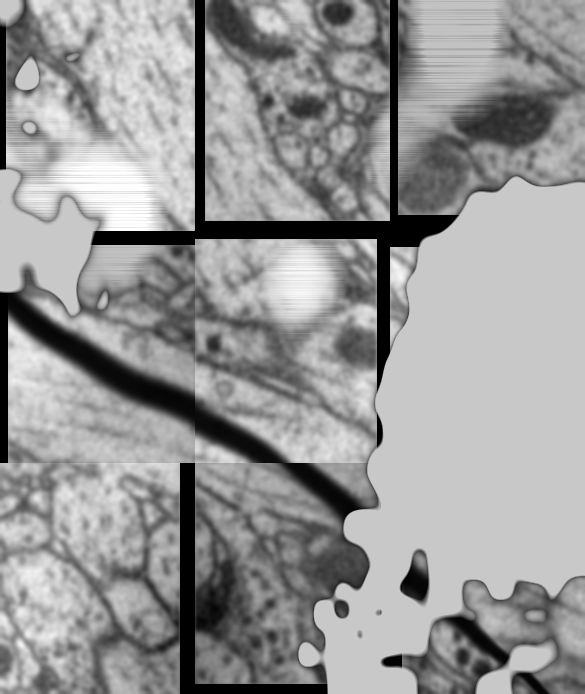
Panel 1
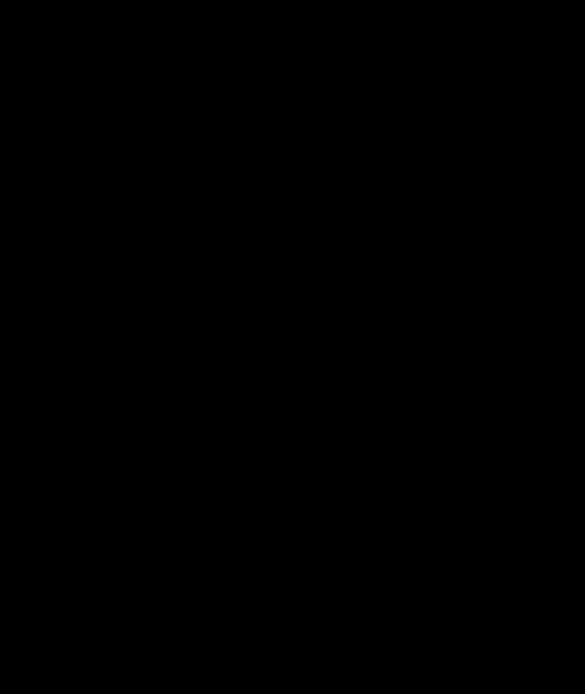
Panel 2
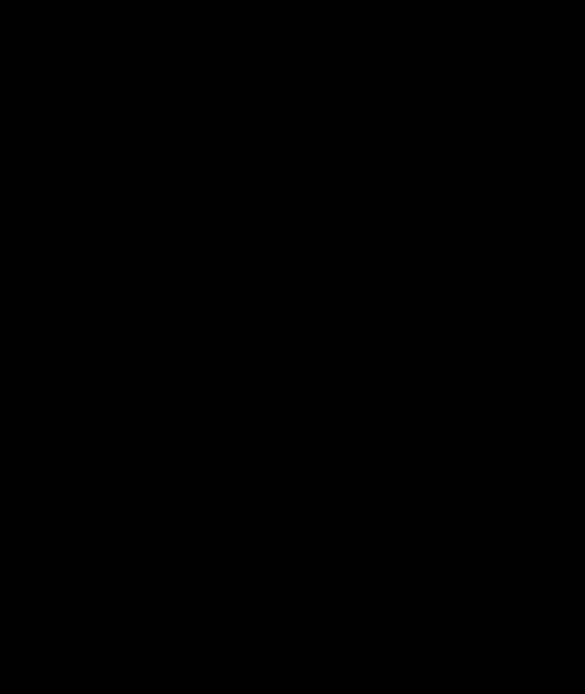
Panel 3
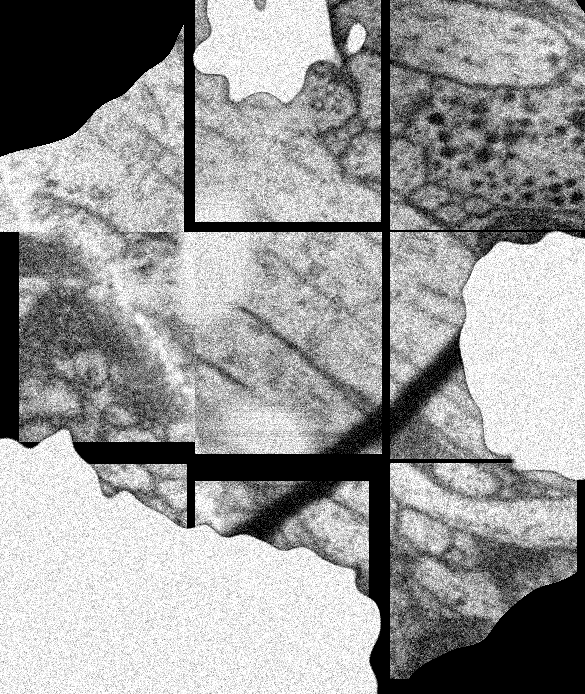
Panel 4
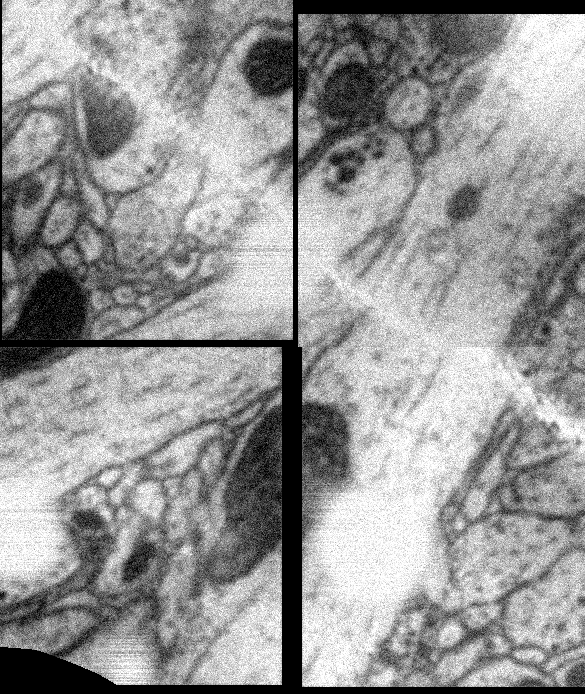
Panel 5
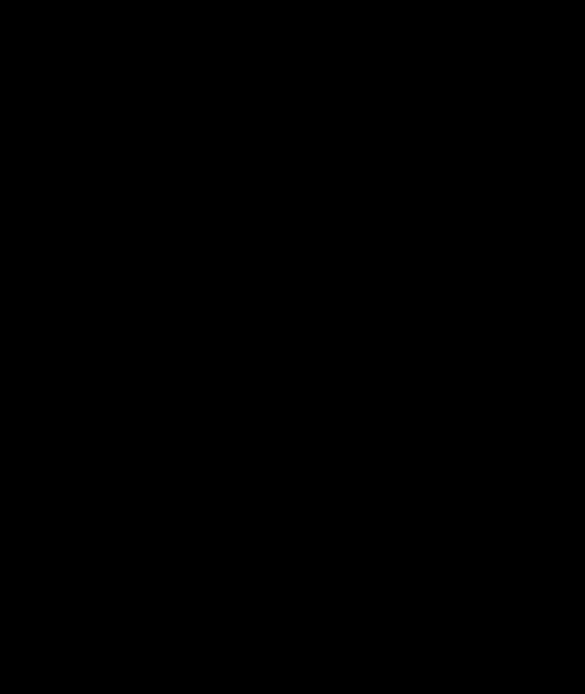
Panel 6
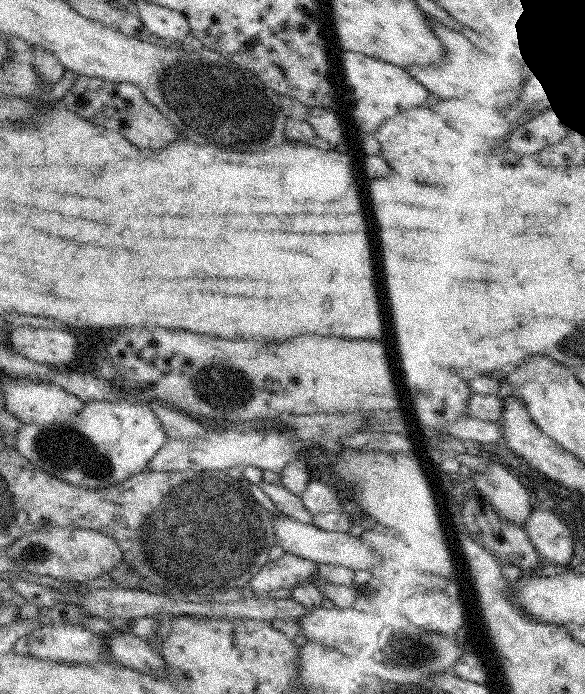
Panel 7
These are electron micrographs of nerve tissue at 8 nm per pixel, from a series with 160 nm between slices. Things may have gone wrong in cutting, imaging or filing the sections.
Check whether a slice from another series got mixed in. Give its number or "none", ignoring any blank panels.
none

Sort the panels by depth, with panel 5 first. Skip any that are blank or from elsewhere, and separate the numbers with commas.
5, 1, 7, 4

